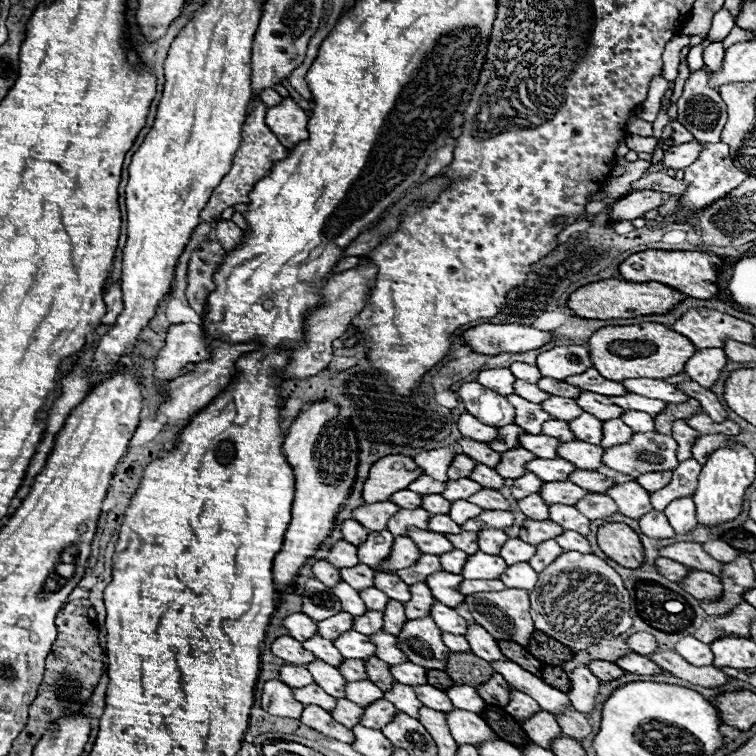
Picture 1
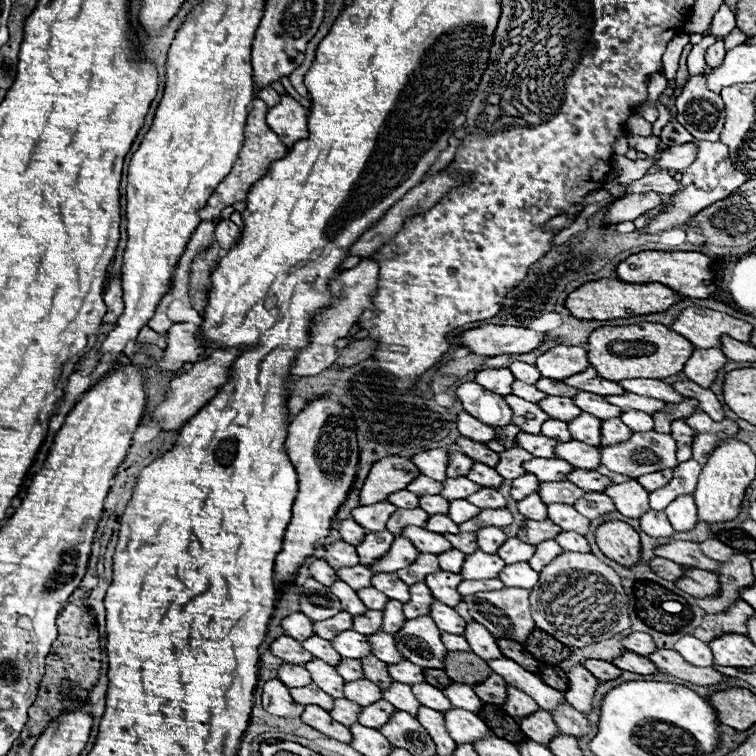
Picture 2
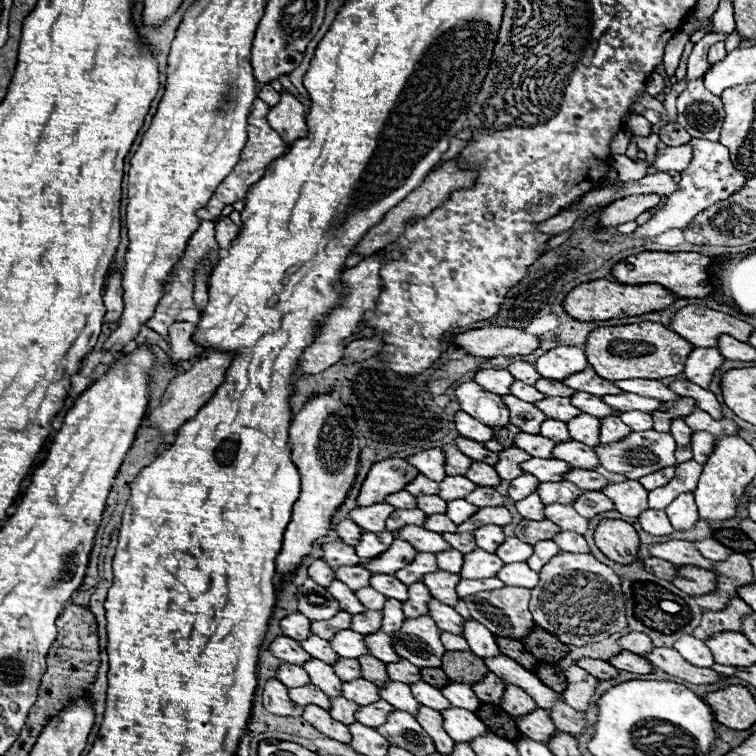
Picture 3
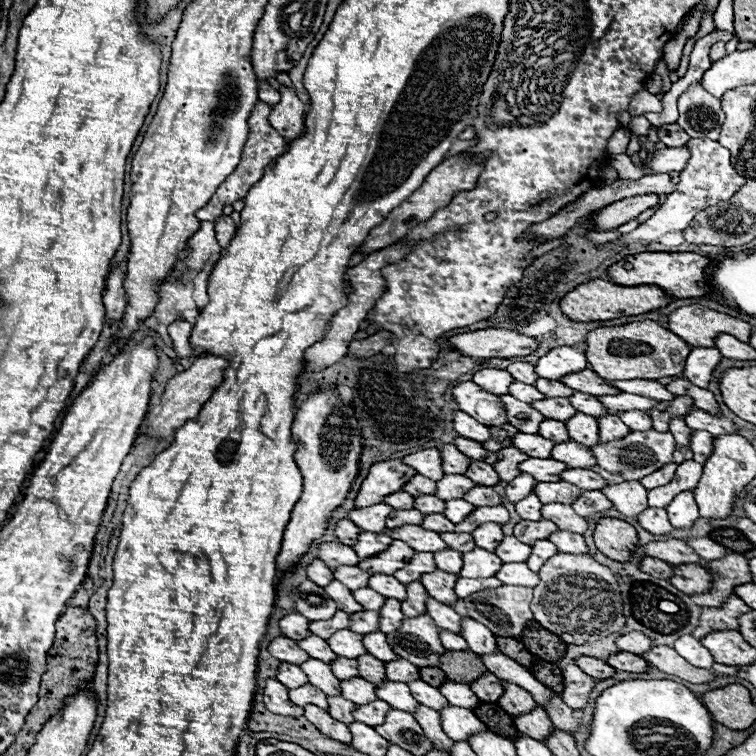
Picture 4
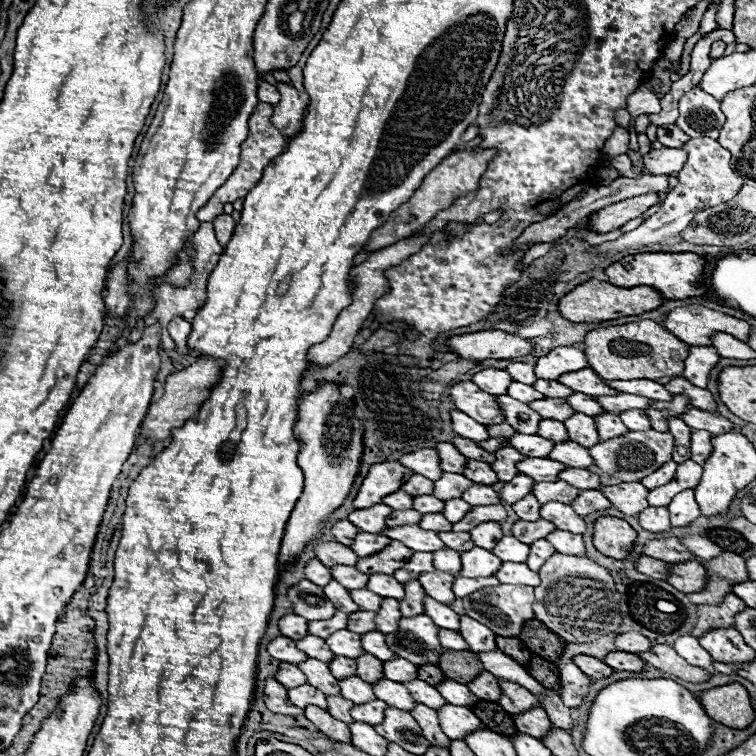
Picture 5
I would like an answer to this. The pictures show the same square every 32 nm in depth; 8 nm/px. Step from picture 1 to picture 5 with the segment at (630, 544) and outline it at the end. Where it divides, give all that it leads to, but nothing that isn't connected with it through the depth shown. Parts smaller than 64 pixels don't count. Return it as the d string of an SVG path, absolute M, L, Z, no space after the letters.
M600 516L594 522L594 546L614 560L626 558L636 540L636 530L622 518Z

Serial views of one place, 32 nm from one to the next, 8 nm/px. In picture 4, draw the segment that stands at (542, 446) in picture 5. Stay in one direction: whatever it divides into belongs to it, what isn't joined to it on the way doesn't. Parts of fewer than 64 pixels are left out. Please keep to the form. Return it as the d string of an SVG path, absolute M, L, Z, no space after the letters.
M518 432L512 438L512 446L532 458L550 458L554 442L548 442L546 438L540 438L538 434L520 434Z

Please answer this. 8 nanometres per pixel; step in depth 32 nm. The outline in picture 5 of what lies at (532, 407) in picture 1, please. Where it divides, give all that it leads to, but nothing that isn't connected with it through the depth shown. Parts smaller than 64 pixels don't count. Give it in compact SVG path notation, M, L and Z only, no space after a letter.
M506 394L496 400L500 402L500 408L504 412L504 422L508 422L518 434L536 434L542 418L538 414L532 414L532 410L528 410L528 404L516 402Z

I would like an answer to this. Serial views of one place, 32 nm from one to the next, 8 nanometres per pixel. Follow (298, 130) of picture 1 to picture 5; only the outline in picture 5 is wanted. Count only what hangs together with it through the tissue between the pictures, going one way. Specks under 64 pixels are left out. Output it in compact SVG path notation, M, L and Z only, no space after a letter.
M278 82L278 92L280 92L280 102L274 108L272 114L272 124L284 132L284 136L294 136L302 128L302 118L306 112L306 102L300 100L298 90L292 84Z

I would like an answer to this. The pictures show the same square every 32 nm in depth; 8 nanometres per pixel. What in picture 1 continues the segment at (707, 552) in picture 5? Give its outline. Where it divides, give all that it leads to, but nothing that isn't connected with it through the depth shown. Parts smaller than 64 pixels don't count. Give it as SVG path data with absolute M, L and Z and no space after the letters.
M710 540L710 542L704 542L702 548L706 550L706 554L710 554L712 558L716 558L718 562L724 562L724 564L726 564L726 562L732 562L732 560L740 554L740 550L728 546L728 544L722 542L722 540Z

